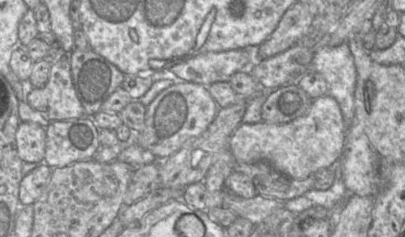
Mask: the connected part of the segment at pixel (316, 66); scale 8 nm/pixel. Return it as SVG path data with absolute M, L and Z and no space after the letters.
M348 43L323 46L315 51L310 71L320 73L327 82L328 93L339 104L346 128L355 120L354 91L357 72Z

